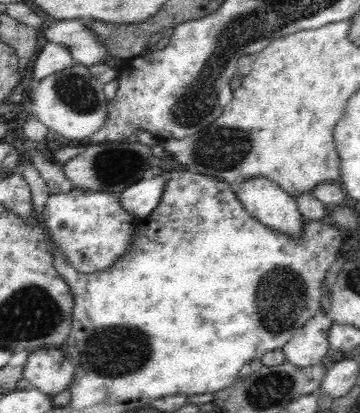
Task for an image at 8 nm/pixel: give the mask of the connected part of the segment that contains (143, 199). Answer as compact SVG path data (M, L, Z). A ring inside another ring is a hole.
M161 176L139 180L120 193L122 208L131 216L143 219L149 216L161 200L166 180Z

